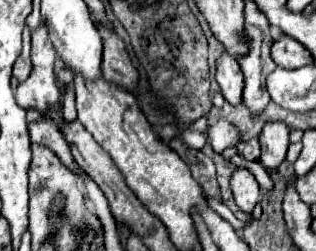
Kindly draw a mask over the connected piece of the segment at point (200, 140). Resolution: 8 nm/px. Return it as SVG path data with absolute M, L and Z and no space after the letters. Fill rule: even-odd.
M186 130L182 134L182 140L190 146L190 148L196 148L196 150L202 150L206 144L208 144L208 138L204 132L196 132L196 130Z

